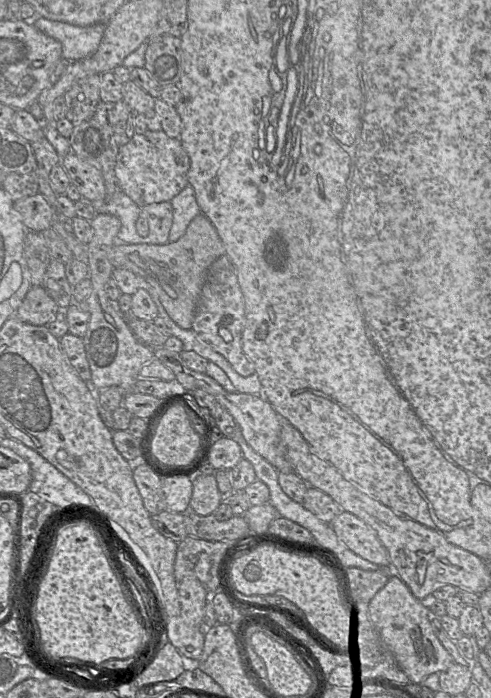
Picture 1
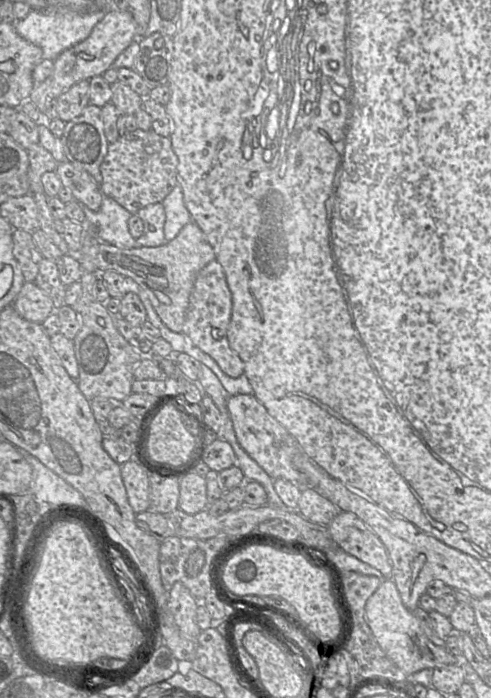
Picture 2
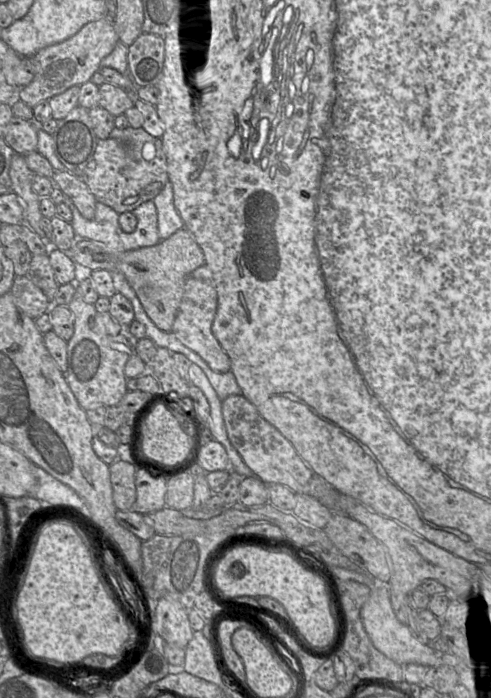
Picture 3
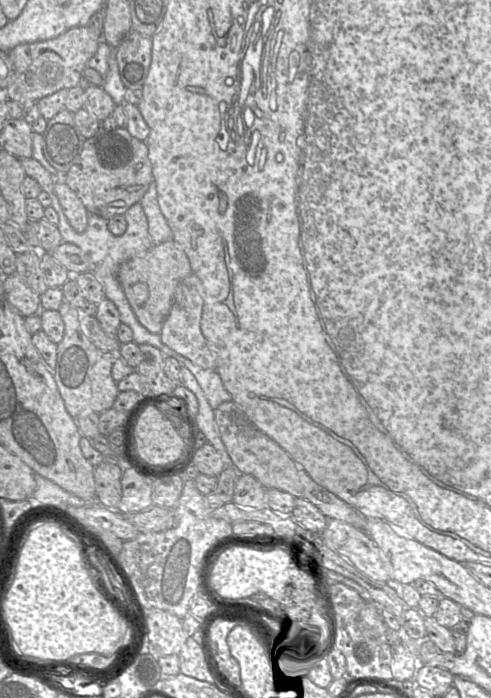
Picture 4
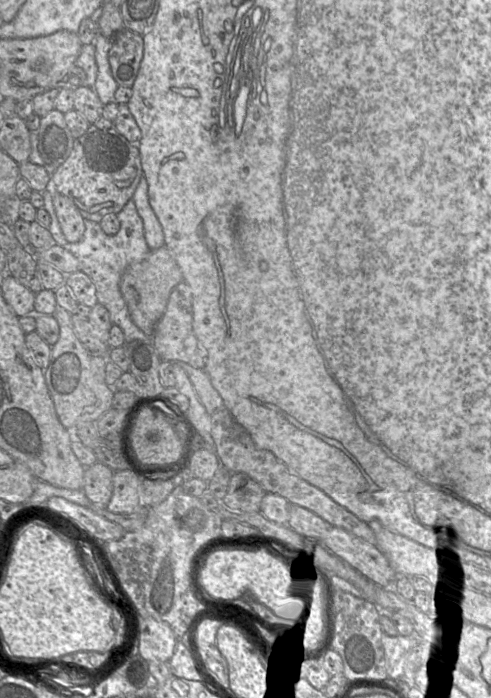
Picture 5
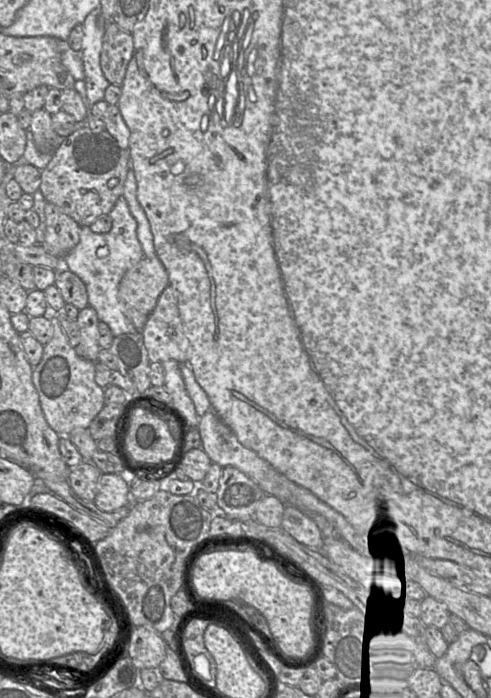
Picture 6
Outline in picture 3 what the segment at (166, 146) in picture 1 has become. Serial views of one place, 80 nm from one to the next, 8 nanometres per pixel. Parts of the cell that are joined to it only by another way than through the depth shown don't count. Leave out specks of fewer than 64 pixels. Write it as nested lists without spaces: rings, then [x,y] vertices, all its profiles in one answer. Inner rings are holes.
[[[114,128],[107,139],[99,139],[85,172],[79,178],[87,184],[97,202],[111,207],[118,214],[132,212],[140,204],[153,200],[170,183],[161,137],[154,137],[142,128]]]

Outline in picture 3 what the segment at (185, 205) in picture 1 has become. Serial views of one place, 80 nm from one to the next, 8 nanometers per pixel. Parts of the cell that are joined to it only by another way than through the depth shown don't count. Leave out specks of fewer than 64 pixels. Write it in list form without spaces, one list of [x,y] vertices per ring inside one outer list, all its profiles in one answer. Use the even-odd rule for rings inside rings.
[[[167,183],[152,201],[157,210],[158,235],[160,240],[165,240],[184,226],[184,222],[174,205],[172,184]]]

